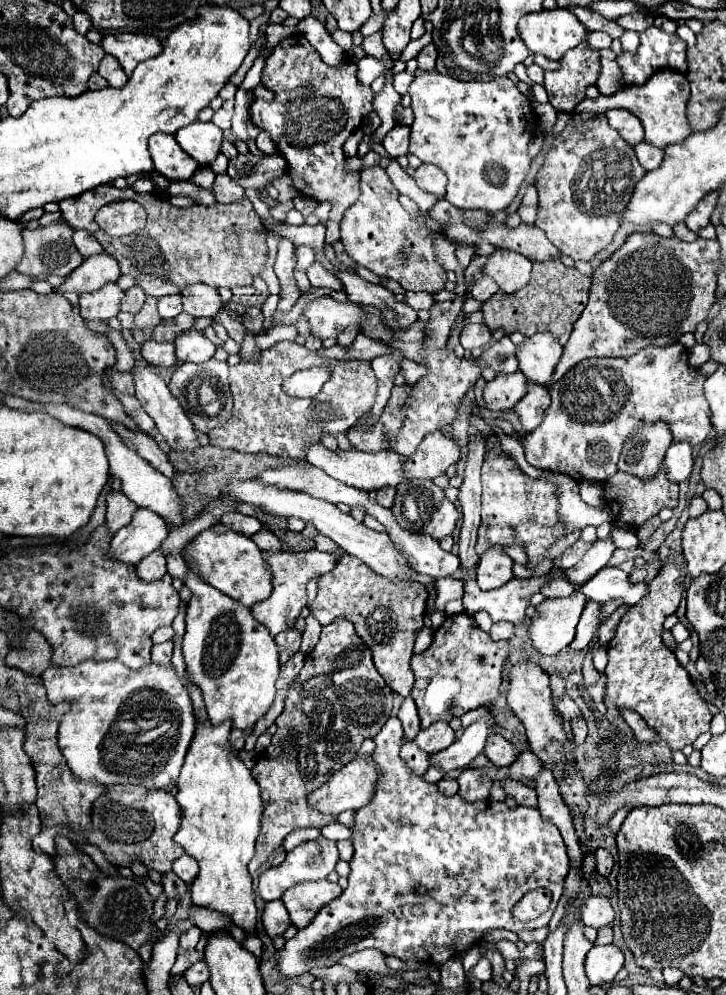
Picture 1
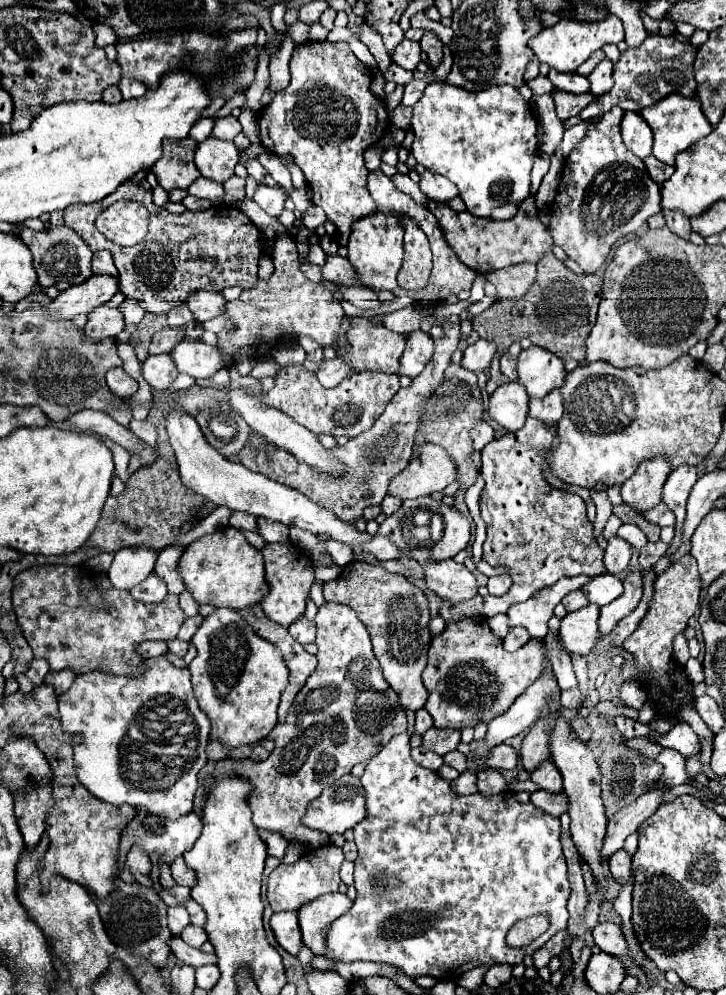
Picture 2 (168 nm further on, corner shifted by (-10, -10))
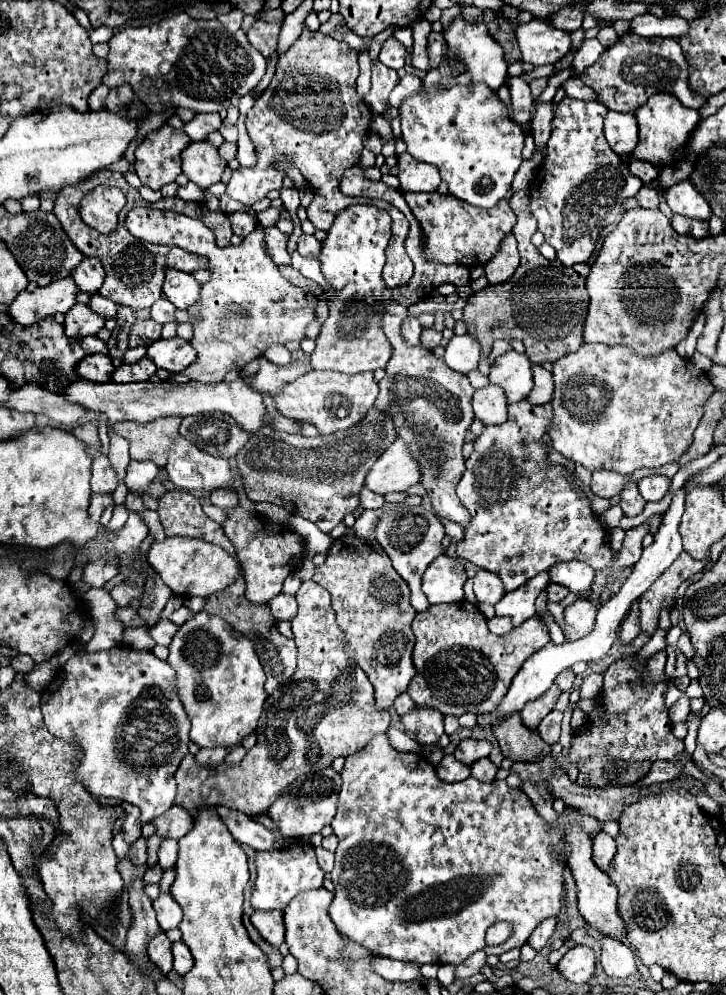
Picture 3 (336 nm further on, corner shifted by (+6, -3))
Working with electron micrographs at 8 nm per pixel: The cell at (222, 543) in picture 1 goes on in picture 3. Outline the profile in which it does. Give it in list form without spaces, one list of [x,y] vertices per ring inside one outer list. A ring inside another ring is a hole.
[[[166,537],[162,541],[154,541],[148,551],[148,563],[172,589],[172,593],[180,597],[210,597],[212,593],[224,591],[242,573],[238,559],[232,557],[226,549],[192,537]]]

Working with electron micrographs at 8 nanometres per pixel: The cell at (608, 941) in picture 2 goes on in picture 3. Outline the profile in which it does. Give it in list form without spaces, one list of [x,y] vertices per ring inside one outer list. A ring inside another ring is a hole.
[[[600,937],[602,943],[602,955],[600,963],[606,971],[608,977],[624,979],[632,973],[636,973],[636,961],[634,961],[634,951],[626,947],[622,941],[612,939],[612,937]]]

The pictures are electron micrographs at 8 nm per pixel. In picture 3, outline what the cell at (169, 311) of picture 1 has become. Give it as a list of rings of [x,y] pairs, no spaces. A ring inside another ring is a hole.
[[[166,297],[158,299],[158,301],[152,305],[152,319],[158,321],[158,323],[174,321],[174,319],[176,319],[174,313],[176,313],[176,307],[174,307]]]

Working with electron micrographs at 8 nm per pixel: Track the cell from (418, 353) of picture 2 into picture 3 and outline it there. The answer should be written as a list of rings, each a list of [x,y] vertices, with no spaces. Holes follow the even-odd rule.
[[[416,317],[404,319],[402,337],[404,337],[404,341],[408,341],[408,345],[420,345],[420,333],[422,333],[422,327]]]

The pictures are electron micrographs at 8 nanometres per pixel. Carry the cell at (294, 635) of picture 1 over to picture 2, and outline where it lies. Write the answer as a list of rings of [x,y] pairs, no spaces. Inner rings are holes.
[[[300,616],[294,624],[288,626],[288,632],[300,644],[310,644],[310,642],[314,642],[314,636],[316,636],[316,624],[306,620],[304,616]]]

